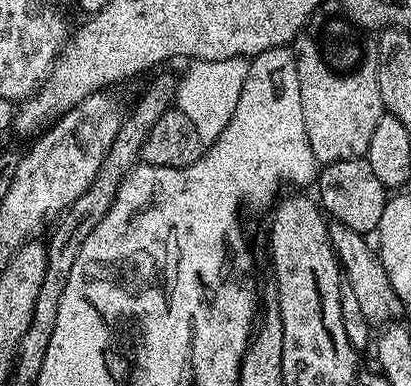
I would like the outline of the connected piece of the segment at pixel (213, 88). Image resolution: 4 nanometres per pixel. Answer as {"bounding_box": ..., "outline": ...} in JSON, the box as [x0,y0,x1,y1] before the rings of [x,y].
{"bounding_box":[174,59,248,145],"outline":[[[226,59],[225,61],[194,60],[191,67],[178,80],[175,88],[174,106],[189,121],[193,121],[193,129],[197,129],[197,137],[201,137],[204,145],[214,143],[217,137],[229,125],[229,117],[233,117],[233,109],[237,109],[237,97],[241,97],[241,85],[245,85],[248,60]]]}

